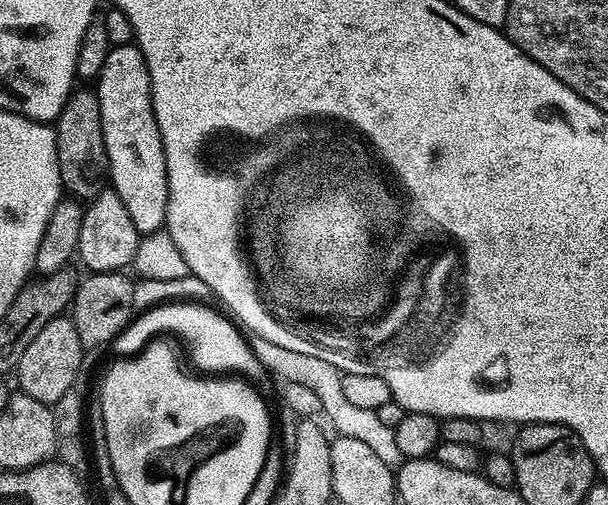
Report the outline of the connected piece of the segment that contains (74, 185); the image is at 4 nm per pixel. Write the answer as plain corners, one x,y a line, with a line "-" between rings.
73,89
54,123
60,185
77,200
98,197
109,185
106,140
102,136
102,112
95,89

